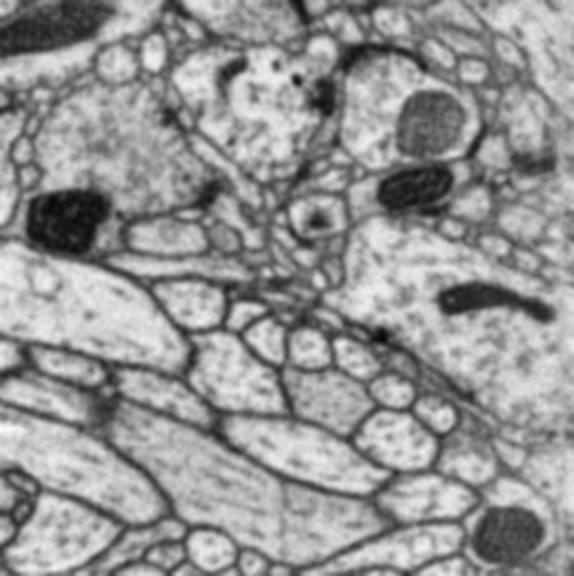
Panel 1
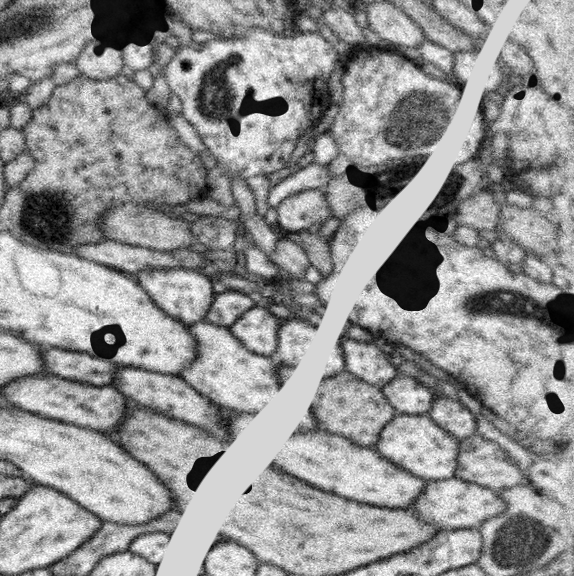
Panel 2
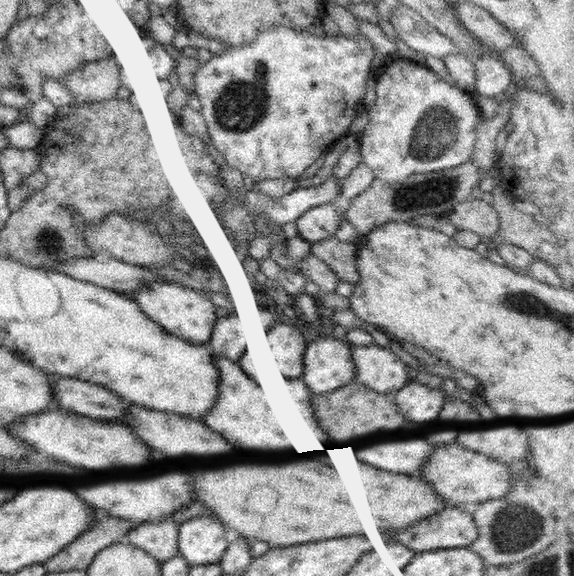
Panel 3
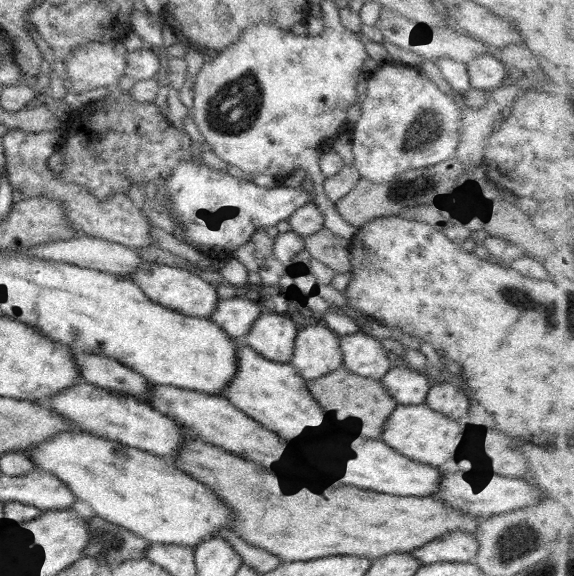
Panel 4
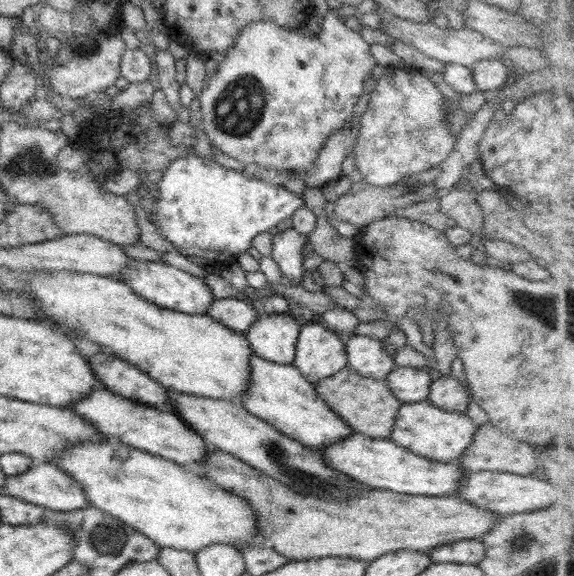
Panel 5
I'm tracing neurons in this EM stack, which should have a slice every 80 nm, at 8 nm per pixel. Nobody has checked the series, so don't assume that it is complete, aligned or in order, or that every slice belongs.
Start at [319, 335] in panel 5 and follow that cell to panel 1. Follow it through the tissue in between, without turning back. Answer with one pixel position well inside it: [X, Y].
[309, 349]

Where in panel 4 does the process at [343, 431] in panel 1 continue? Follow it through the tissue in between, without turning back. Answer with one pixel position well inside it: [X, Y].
[357, 405]

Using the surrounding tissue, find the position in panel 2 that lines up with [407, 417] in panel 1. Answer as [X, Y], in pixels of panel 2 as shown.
[420, 425]

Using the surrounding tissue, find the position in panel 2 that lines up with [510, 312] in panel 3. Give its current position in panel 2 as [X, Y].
[504, 313]

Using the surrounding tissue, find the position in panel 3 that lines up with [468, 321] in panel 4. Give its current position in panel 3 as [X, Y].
[489, 329]

